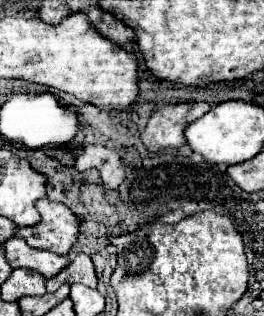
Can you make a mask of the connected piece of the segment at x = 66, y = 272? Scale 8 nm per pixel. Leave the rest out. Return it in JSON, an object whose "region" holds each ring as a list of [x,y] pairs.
{"region":[[[84,253],[72,255],[70,263],[58,275],[54,275],[46,281],[46,289],[56,291],[62,283],[84,283],[84,285],[96,289],[96,273],[94,273],[92,259]]]}

